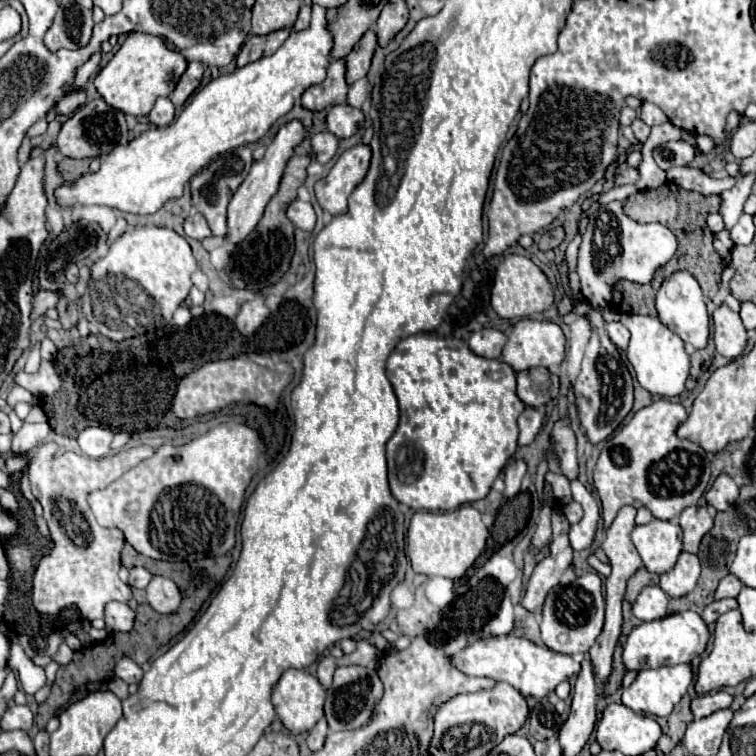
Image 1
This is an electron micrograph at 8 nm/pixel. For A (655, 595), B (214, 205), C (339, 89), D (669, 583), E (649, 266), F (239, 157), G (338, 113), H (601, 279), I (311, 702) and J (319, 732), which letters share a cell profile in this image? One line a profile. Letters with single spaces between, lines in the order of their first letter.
A
B F
C
D
E H
G
I
J

